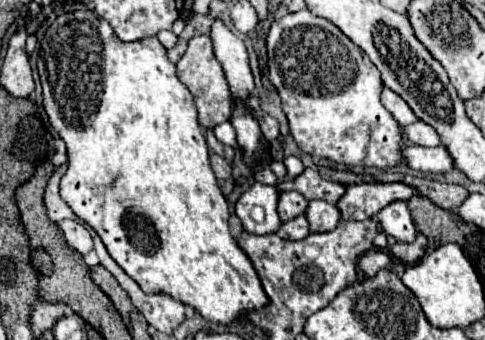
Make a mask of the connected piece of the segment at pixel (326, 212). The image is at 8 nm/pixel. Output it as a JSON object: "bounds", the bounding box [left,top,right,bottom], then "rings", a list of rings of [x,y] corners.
{"bounds":[306,201,340,233],"rings":[[[310,201],[308,209],[306,209],[306,219],[310,223],[312,233],[324,233],[324,231],[336,229],[336,225],[340,221],[340,211],[332,203]]]}

